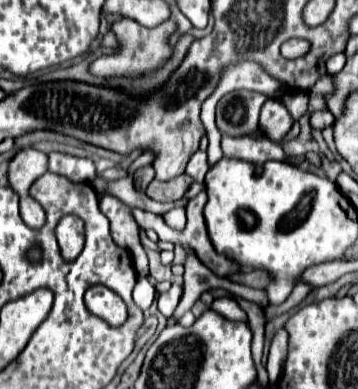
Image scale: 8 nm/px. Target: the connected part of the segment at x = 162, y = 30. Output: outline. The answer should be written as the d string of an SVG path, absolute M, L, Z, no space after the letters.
M128 18L120 19L120 22L116 22L112 28L120 40L120 52L116 52L112 56L100 56L98 60L94 60L92 72L96 76L108 78L108 76L120 76L120 74L138 76L138 74L144 74L148 70L154 70L172 54L172 48L168 44L168 36L174 32L174 28L176 28L174 22L166 22L166 24L156 26L156 28L144 28Z

